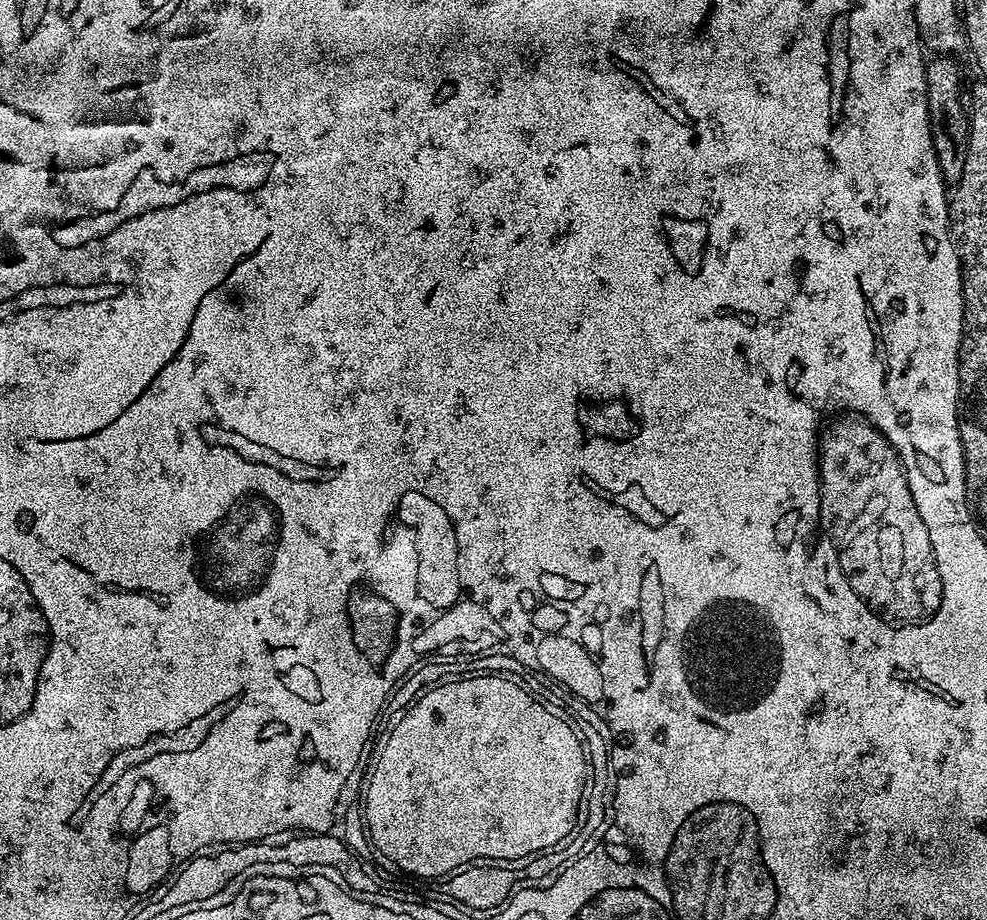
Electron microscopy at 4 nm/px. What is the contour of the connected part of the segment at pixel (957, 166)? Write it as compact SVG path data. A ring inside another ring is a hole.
M937 55L924 65L928 113L932 123L932 137L936 147L938 166L944 175L945 185L955 186L962 178L962 170L968 153L968 125L970 123L966 104L960 101L960 68L956 60L947 55Z

